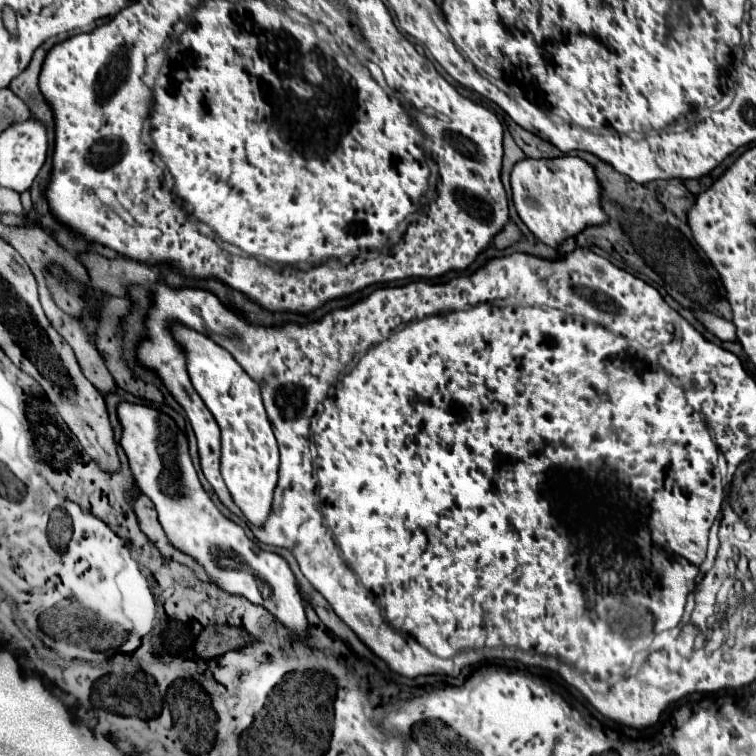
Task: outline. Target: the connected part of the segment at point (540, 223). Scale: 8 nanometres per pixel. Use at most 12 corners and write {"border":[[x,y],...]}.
{"border":[[580,157],[522,159],[510,173],[520,219],[556,247],[606,221]]}

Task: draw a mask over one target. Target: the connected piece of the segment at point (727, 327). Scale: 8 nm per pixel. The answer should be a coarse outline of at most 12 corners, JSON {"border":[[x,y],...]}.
{"border":[[698,309],[694,317],[720,341],[736,341],[732,321]]}

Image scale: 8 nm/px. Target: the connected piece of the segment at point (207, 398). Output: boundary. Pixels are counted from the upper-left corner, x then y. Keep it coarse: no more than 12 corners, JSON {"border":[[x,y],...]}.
{"border":[[180,323],[196,393],[220,427],[232,501],[264,527],[278,445],[260,387],[210,337]]}

